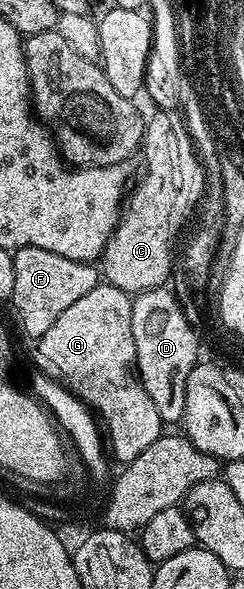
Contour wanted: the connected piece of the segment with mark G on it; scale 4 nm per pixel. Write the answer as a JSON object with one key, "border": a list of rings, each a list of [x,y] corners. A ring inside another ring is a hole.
{"border":[[[100,284],[92,288],[85,296],[80,296],[76,304],[72,304],[44,332],[44,336],[36,339],[38,346],[37,369],[41,370],[48,377],[57,379],[58,383],[71,391],[90,408],[100,419],[104,427],[105,437],[108,439],[108,450],[118,464],[125,464],[136,460],[148,444],[152,444],[164,433],[164,423],[160,418],[152,399],[145,391],[138,371],[135,367],[137,360],[136,344],[132,336],[132,298],[125,294],[120,288],[109,284]]]}

